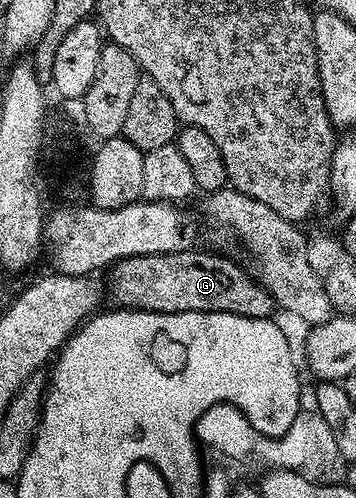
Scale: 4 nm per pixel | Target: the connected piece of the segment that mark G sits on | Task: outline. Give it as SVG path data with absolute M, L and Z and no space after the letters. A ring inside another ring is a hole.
M188 249L183 252L171 252L171 253L160 253L159 255L143 255L142 257L128 257L122 261L117 262L116 265L112 266L111 274L113 273L113 282L107 285L107 293L114 297L116 304L122 309L142 309L148 313L186 313L187 311L199 311L204 313L227 313L227 314L239 314L244 317L251 318L270 318L275 311L276 303L272 296L262 285L257 282L252 276L251 278L247 275L246 271L239 267L235 262L209 253L207 251L195 251L196 249Z

